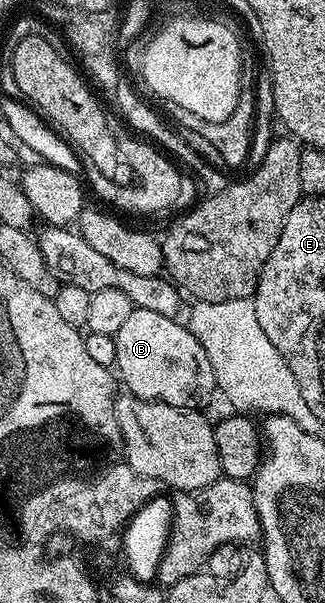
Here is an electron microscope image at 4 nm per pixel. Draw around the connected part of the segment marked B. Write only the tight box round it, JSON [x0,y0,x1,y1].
[114,308,217,409]

